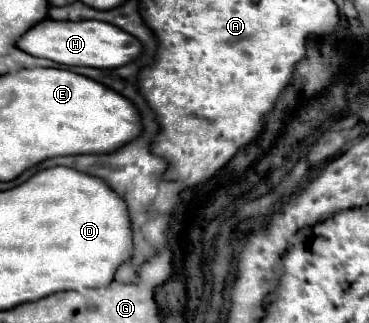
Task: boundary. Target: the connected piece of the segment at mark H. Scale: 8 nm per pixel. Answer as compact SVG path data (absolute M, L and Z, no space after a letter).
M45 18L33 28L29 28L17 40L17 46L31 56L47 58L63 66L91 66L91 68L119 68L119 66L129 64L141 54L141 44L139 40L135 40L135 36L101 20L61 22L61 20Z

